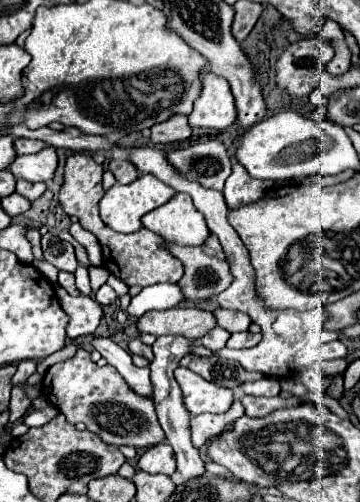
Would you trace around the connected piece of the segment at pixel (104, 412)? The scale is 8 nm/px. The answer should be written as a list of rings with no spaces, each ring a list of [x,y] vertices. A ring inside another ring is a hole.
[[[79,347],[73,359],[49,367],[49,371],[43,377],[43,383],[49,377],[51,377],[51,393],[55,397],[53,405],[61,409],[67,423],[71,425],[83,423],[103,443],[115,447],[131,445],[135,449],[141,449],[165,441],[165,433],[155,413],[155,401],[133,393],[115,367],[111,365],[99,367],[97,363],[91,361],[85,349]]]

